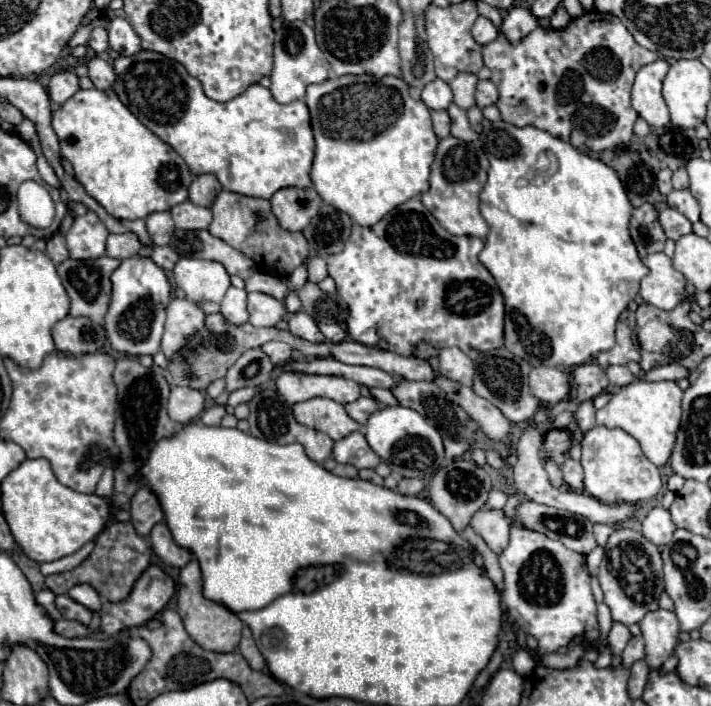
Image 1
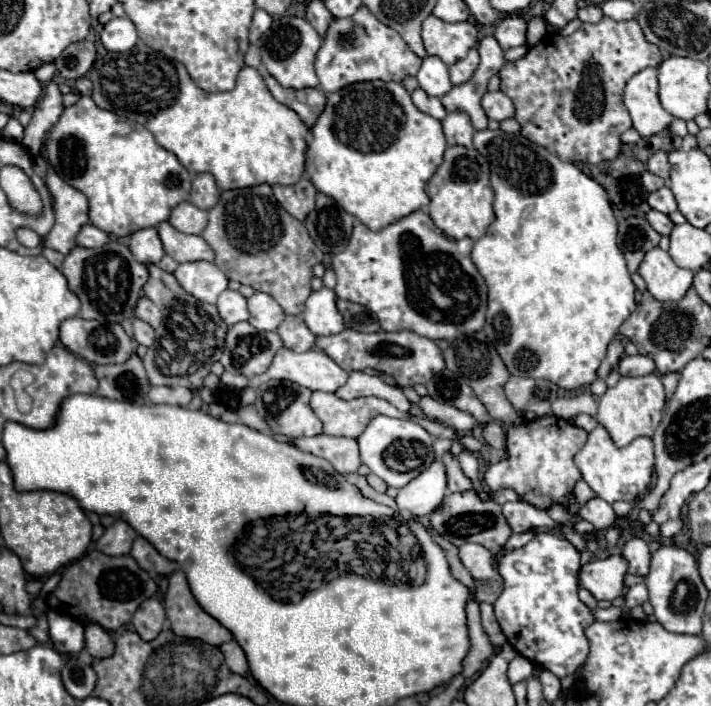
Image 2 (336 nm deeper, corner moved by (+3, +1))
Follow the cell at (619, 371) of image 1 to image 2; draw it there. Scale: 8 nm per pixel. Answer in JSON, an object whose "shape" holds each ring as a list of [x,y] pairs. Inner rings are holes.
{"shape":[[[634,355],[634,357],[622,357],[618,363],[618,373],[622,377],[640,377],[648,375],[654,371],[654,361],[644,355]]]}

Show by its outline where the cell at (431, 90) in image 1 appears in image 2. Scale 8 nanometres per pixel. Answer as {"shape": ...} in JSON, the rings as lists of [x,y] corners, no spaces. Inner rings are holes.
{"shape":[[[426,57],[422,61],[422,67],[420,67],[416,79],[430,97],[442,97],[442,95],[446,95],[446,91],[452,89],[452,83],[448,77],[448,67],[438,57]]]}

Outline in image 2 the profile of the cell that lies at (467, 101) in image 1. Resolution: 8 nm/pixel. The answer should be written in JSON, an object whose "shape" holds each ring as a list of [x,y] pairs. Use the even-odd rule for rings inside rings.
{"shape":[[[470,49],[468,55],[466,55],[466,59],[450,65],[448,69],[450,69],[450,81],[452,81],[452,85],[462,85],[462,83],[466,83],[466,81],[474,75],[478,63],[480,63],[478,51],[476,51],[476,49]]]}

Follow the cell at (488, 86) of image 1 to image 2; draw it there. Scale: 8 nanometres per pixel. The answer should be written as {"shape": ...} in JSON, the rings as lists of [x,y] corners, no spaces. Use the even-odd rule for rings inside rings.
{"shape":[[[502,91],[486,93],[482,97],[482,109],[486,111],[488,119],[494,119],[494,121],[504,121],[508,117],[514,117],[514,105]]]}

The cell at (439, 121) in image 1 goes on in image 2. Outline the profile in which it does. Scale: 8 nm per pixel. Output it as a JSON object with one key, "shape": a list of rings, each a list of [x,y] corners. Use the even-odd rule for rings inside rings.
{"shape":[[[420,87],[412,93],[412,101],[414,101],[414,105],[416,105],[422,113],[432,115],[434,119],[444,119],[444,117],[446,117],[446,109],[442,107],[440,99],[436,99],[436,97],[428,97]]]}

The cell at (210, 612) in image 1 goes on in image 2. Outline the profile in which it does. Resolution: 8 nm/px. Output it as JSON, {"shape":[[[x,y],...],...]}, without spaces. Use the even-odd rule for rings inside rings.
{"shape":[[[180,569],[170,575],[170,587],[164,595],[164,607],[172,631],[180,637],[200,639],[210,645],[222,645],[232,639],[232,633],[198,605],[198,601],[190,593],[184,571]]]}

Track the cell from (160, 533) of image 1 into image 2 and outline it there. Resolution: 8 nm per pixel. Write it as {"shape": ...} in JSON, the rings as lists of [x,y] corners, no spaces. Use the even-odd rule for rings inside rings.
{"shape":[[[136,537],[130,555],[134,555],[134,559],[138,559],[140,567],[146,567],[146,571],[156,573],[156,575],[170,575],[176,571],[176,563],[162,557],[148,539],[144,537]]]}

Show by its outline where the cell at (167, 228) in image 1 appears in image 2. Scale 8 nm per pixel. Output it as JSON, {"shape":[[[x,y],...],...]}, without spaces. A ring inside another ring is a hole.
{"shape":[[[148,227],[148,229],[138,229],[136,233],[132,233],[130,251],[144,265],[158,263],[158,259],[162,259],[164,255],[164,247],[162,247],[158,231],[154,227]]]}

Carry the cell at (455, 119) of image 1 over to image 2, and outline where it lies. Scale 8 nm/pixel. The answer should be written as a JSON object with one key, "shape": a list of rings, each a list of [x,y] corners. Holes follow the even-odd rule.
{"shape":[[[448,113],[446,119],[442,119],[444,135],[450,145],[458,143],[464,147],[472,147],[472,137],[474,137],[474,127],[470,125],[470,119],[466,113]]]}

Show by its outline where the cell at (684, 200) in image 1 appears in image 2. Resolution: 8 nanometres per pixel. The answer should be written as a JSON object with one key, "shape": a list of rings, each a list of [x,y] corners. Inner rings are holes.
{"shape":[[[668,185],[662,187],[662,189],[658,189],[658,191],[652,191],[652,193],[648,195],[648,203],[650,203],[652,209],[656,209],[656,211],[660,211],[660,213],[666,213],[666,215],[678,211],[676,197],[674,197],[674,193],[672,193],[672,189],[670,189]]]}

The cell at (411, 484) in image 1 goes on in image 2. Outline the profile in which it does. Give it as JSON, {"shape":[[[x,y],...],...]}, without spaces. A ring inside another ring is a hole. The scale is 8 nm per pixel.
{"shape":[[[434,461],[416,479],[398,491],[398,515],[404,519],[430,515],[436,511],[446,493],[446,471],[442,463]]]}

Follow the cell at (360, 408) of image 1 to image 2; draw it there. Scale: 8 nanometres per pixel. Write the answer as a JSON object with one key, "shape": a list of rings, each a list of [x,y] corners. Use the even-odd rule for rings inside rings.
{"shape":[[[352,371],[348,377],[348,383],[342,385],[336,391],[336,395],[346,401],[358,399],[358,397],[378,397],[378,399],[386,399],[400,411],[410,409],[410,401],[404,397],[404,393],[398,387],[392,387],[384,383],[378,375],[370,375],[364,371]]]}

